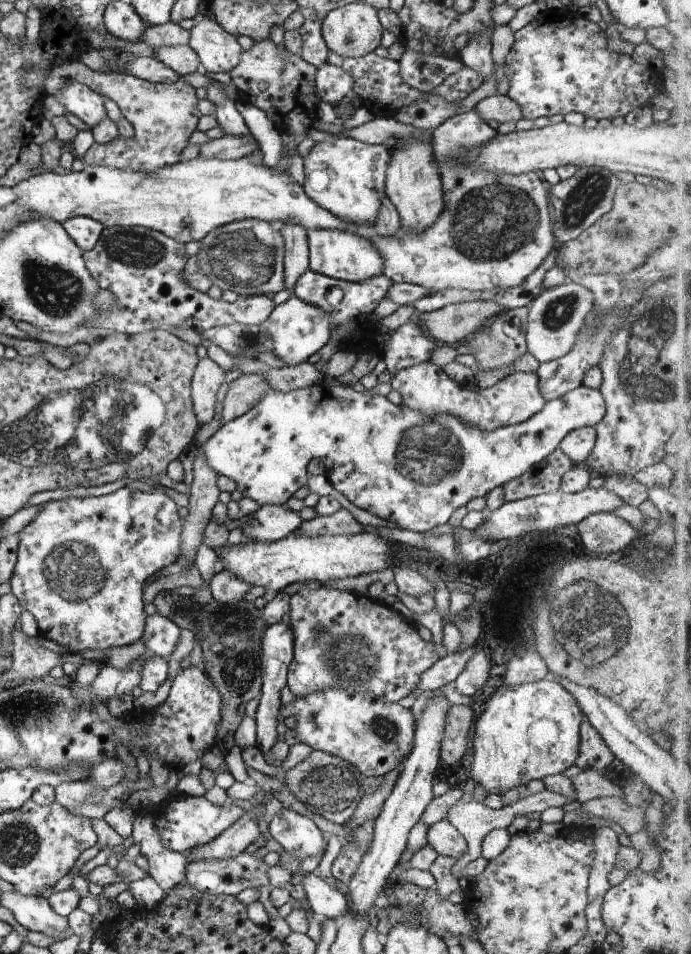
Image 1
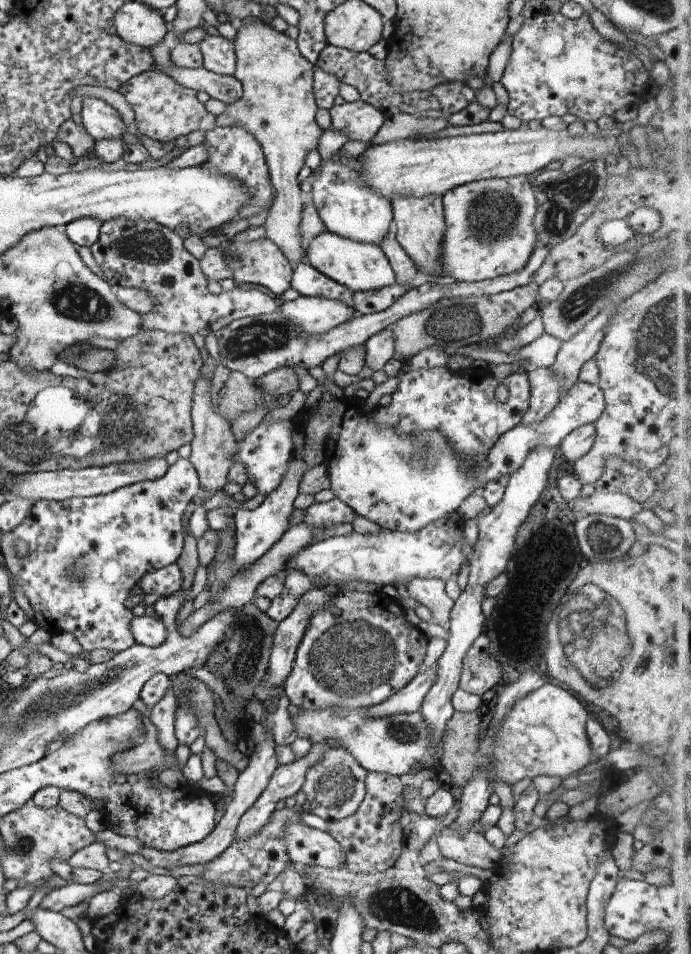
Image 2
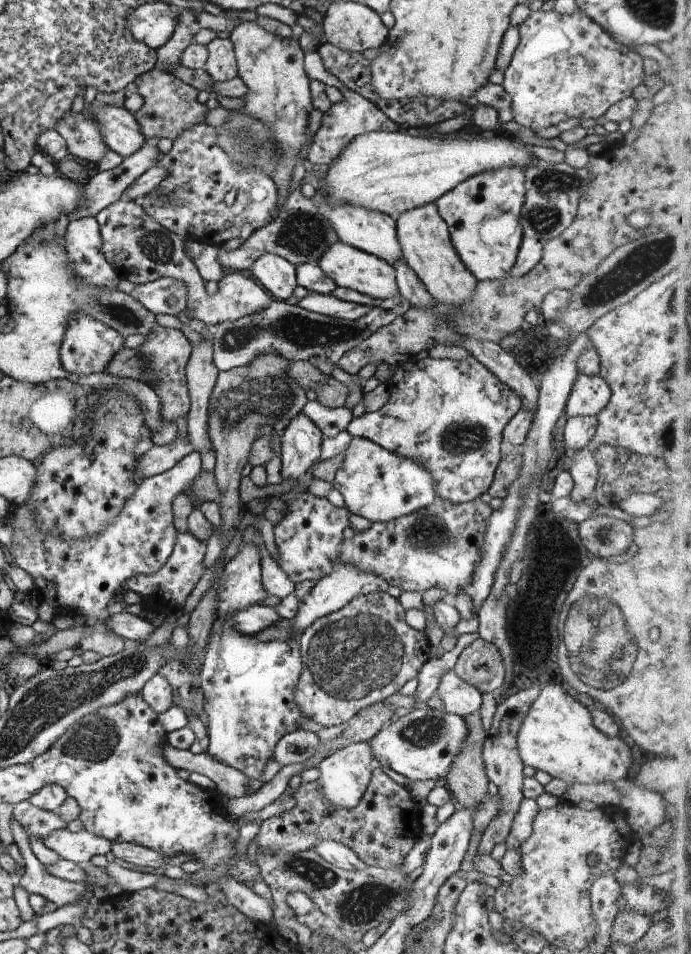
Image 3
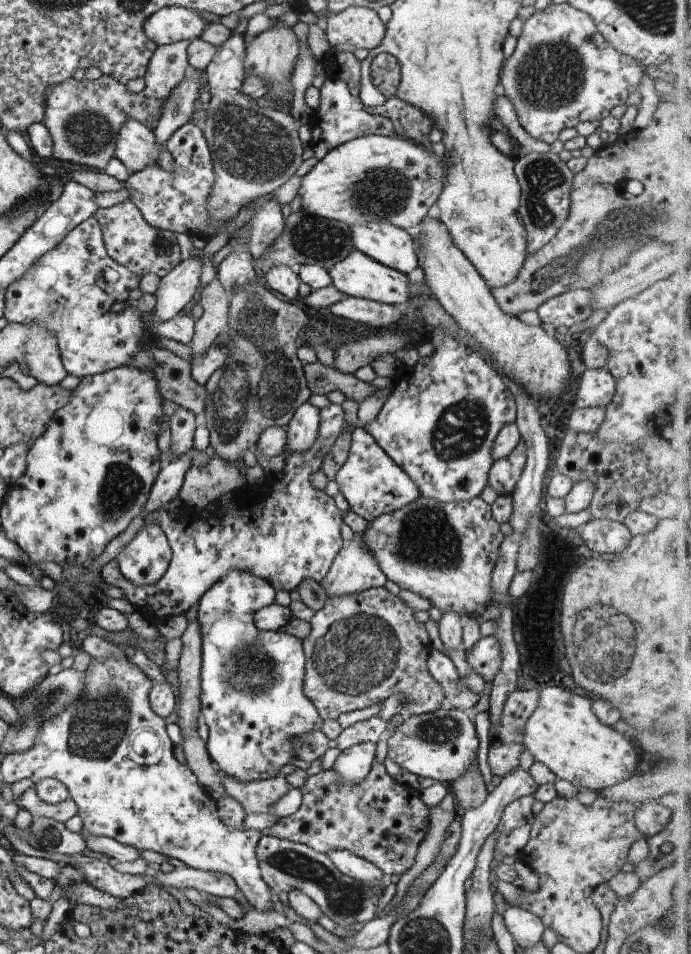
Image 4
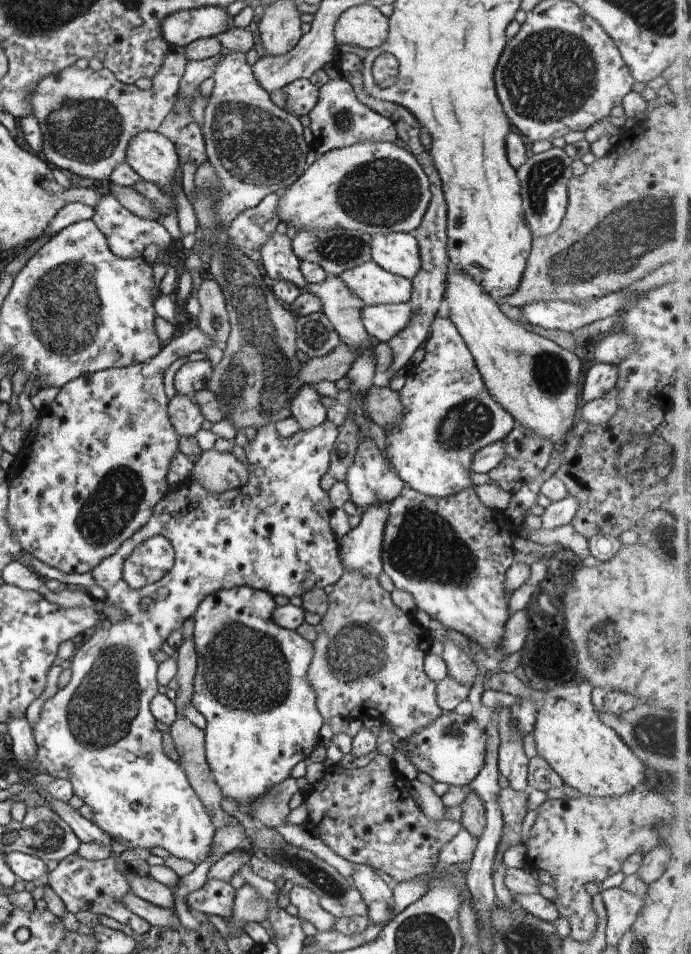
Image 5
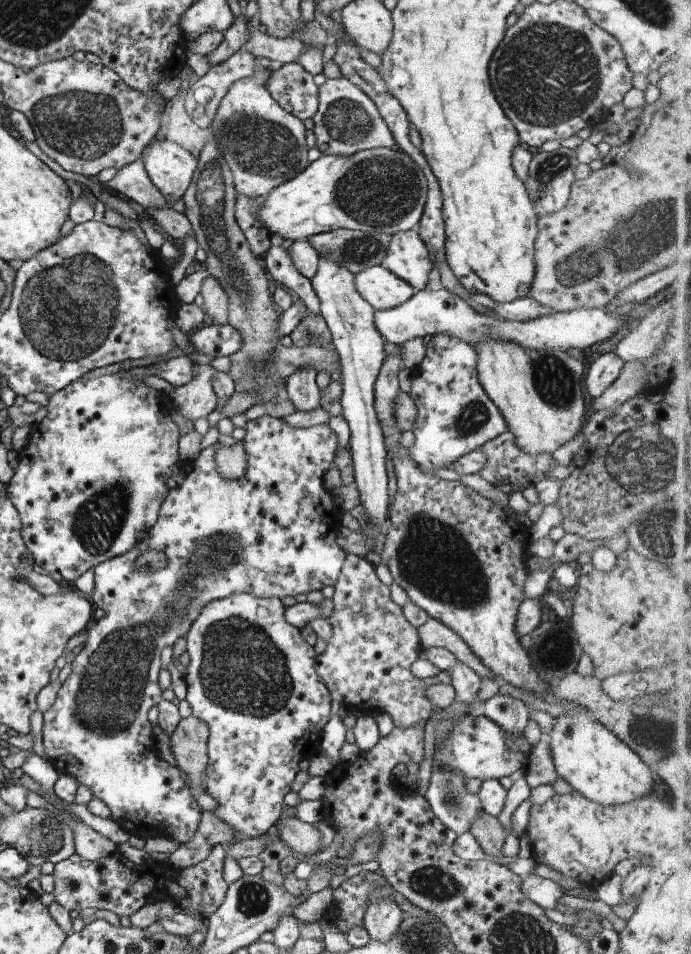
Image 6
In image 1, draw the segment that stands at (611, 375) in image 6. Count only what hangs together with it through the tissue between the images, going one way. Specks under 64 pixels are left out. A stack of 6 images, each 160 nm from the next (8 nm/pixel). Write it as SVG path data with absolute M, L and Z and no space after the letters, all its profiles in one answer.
M318 382L312 386L282 393L280 391L270 391L254 408L251 408L246 414L238 418L229 420L224 423L202 446L200 451L204 453L207 463L219 474L232 477L237 484L237 489L242 492L244 497L251 498L259 506L264 505L284 505L290 497L302 488L308 485L307 464L314 457L320 458L324 462L325 474L330 484L340 493L346 496L350 502L353 502L358 508L376 514L390 524L396 524L401 529L408 529L414 532L426 532L427 534L440 524L446 524L452 512L460 506L468 504L472 498L486 496L493 488L503 486L507 482L523 475L530 467L541 462L553 450L559 447L560 441L574 429L580 427L595 427L599 420L605 415L605 398L599 389L593 389L583 384L578 388L567 392L560 398L546 401L542 410L533 414L528 420L515 425L506 425L490 432L484 432L475 425L464 424L459 418L452 415L436 415L427 417L418 411L410 410L400 405L395 405L388 401L385 396L374 393L371 389L365 389L363 392L356 392L348 385L335 385L328 382Z

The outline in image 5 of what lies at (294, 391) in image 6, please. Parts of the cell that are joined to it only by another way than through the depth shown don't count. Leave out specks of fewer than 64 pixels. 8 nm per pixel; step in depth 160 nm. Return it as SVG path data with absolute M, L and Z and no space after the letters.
M305 384L298 390L298 396L291 402L291 412L300 426L299 430L312 430L327 420L327 409L322 405L320 395L315 390L314 385L310 384Z

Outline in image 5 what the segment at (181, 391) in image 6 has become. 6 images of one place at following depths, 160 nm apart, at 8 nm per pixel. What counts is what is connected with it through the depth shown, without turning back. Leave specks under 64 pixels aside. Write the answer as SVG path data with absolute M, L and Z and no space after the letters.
M174 394L169 400L168 416L178 438L192 438L207 426L200 406L192 395Z

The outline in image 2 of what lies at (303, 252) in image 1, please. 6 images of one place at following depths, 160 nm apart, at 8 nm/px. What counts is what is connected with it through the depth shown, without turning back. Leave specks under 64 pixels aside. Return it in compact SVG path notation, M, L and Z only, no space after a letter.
M246 17L240 24L236 24L237 33L233 39L236 55L236 68L233 74L243 84L243 95L233 103L227 104L226 109L214 118L218 127L238 125L245 128L262 147L272 186L276 190L276 197L268 210L264 226L266 238L270 239L284 256L291 262L293 268L302 262L300 219L303 211L300 201L300 184L298 174L305 165L304 160L310 150L317 148L323 130L316 123L315 114L318 110L313 93L314 65L301 55L295 40L286 33L281 33L267 25L264 20L256 17Z

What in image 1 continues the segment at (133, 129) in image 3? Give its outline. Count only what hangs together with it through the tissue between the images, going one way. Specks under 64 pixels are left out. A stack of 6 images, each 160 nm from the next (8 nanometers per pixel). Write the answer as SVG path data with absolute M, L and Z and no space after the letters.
M66 82L65 88L54 95L65 106L66 112L75 114L92 130L107 116L101 91L88 88L80 83Z

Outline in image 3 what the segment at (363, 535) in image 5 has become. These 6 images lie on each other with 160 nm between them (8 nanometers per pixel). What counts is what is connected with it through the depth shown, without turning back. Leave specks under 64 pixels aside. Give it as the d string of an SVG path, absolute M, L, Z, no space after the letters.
M340 563L330 574L323 576L314 585L310 594L299 600L298 614L292 619L291 638L298 640L299 636L315 621L327 614L336 612L353 598L364 596L373 592L387 592L389 584L381 576L372 571L361 571L350 563Z

